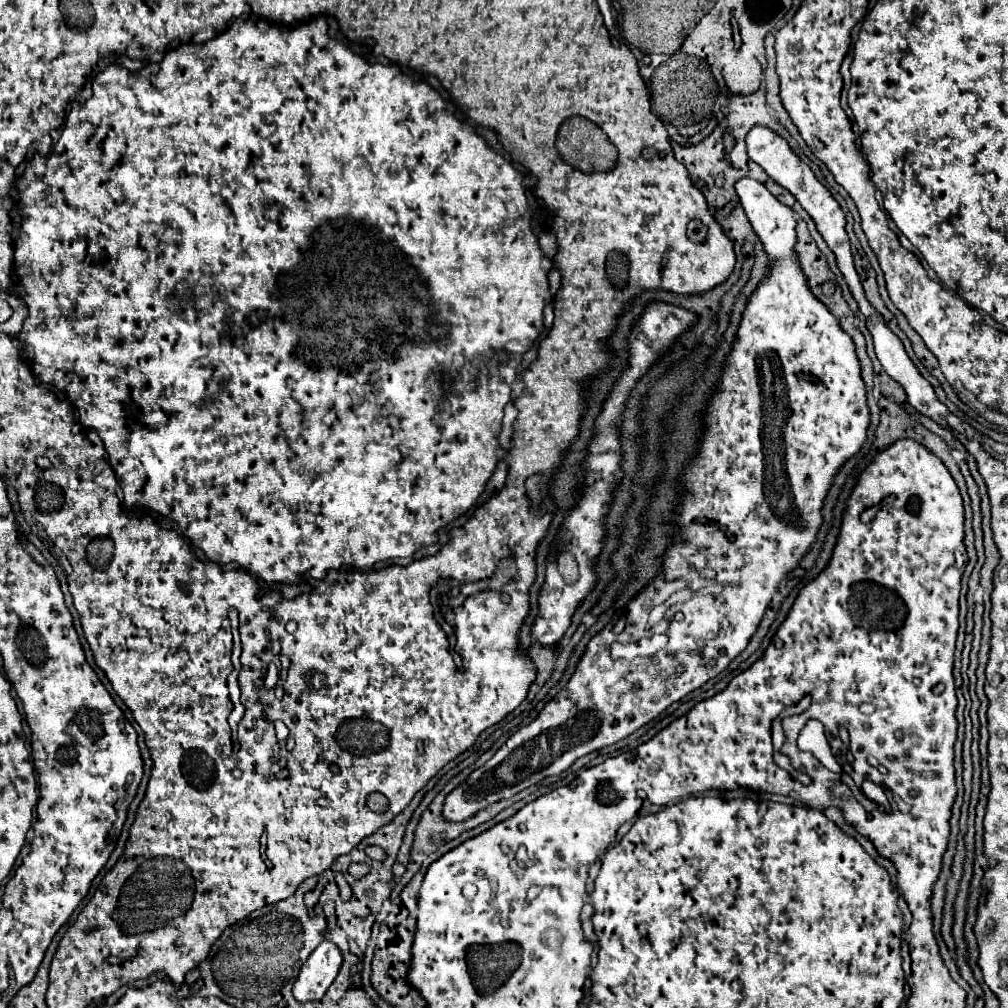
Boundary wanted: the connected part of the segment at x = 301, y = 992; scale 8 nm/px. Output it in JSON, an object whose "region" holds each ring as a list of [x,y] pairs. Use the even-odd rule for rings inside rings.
{"region":[[[323,941],[305,961],[299,971],[299,977],[293,985],[293,995],[297,1001],[319,1001],[327,987],[335,981],[339,967],[343,963],[343,955],[339,947],[331,941]]]}

